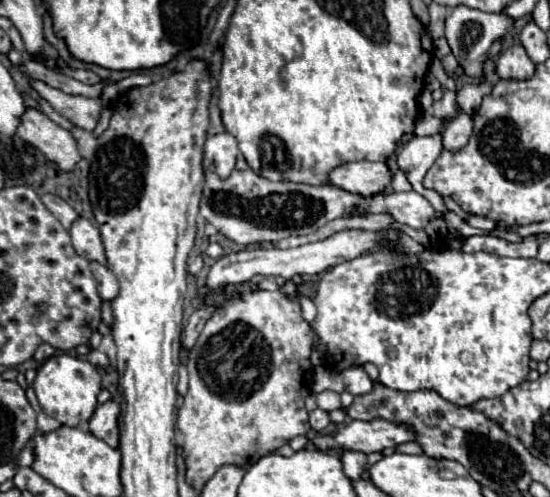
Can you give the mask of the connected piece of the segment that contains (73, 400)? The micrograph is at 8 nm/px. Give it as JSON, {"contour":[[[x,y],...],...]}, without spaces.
{"contour":[[[61,353],[61,355],[49,357],[41,365],[41,369],[37,371],[37,377],[33,381],[33,389],[37,393],[41,409],[47,415],[57,417],[57,421],[61,421],[63,425],[79,427],[81,423],[87,423],[91,419],[91,415],[97,407],[97,395],[101,391],[101,377],[89,361]]]}

